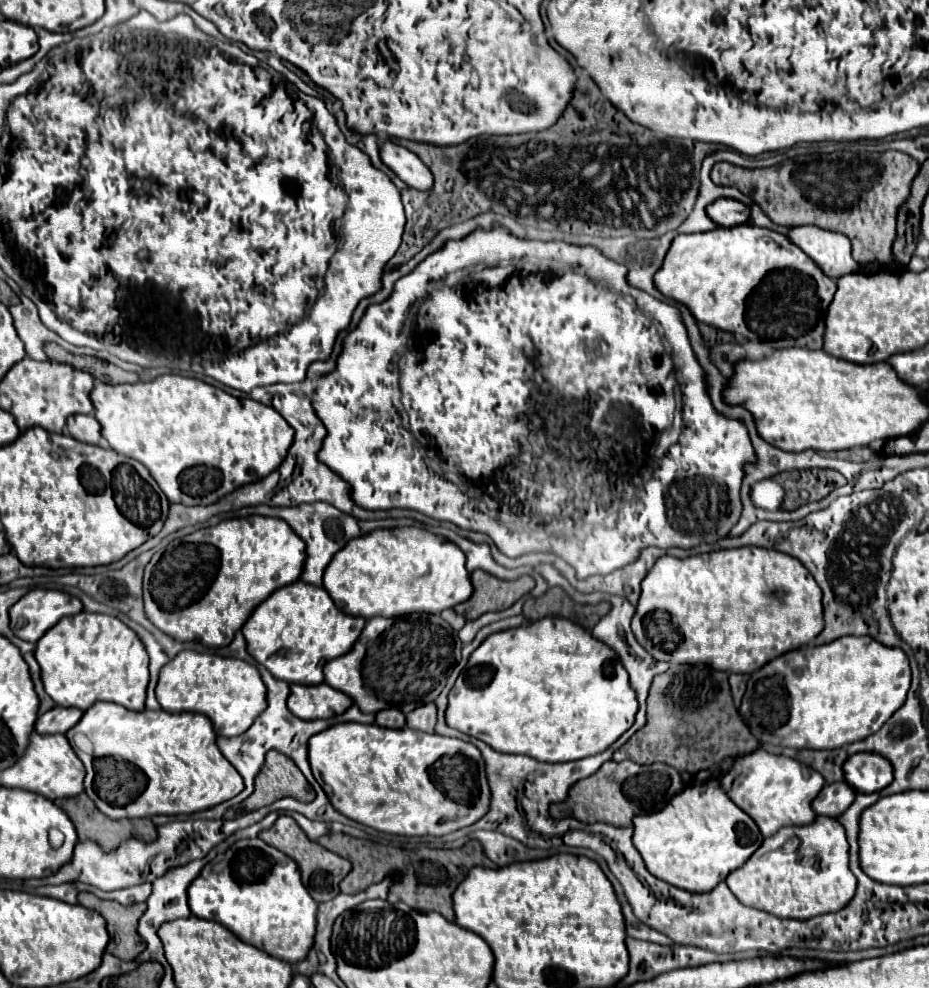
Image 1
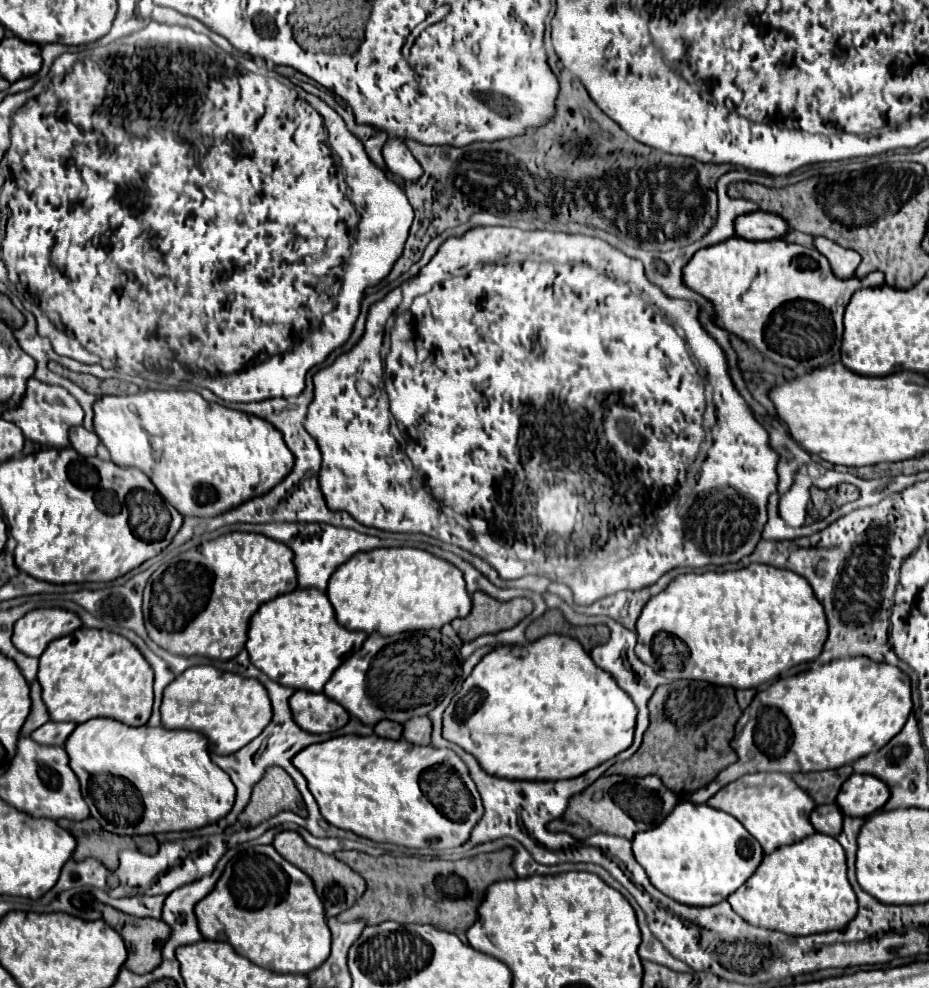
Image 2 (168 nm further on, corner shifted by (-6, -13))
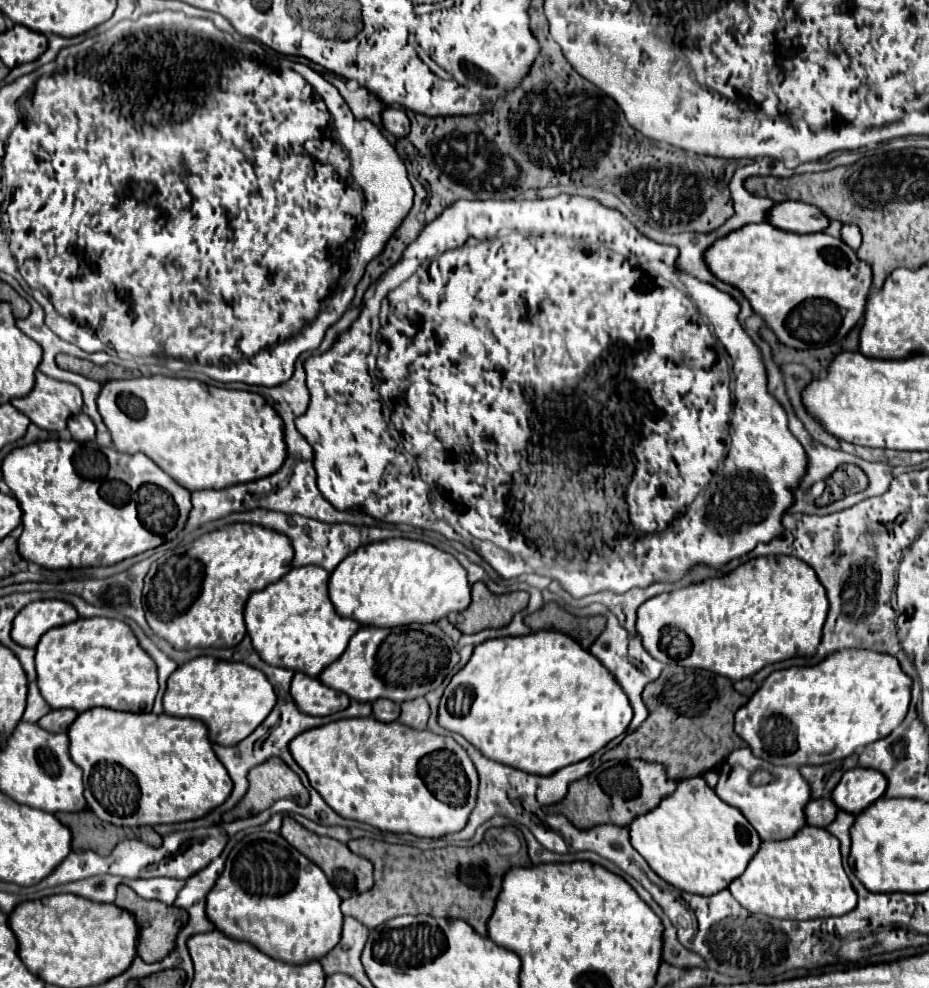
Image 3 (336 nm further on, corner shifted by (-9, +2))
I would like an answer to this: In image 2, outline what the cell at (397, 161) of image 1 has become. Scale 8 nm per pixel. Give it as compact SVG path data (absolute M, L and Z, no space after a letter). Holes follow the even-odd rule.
M394 138L394 140L388 140L382 148L382 154L384 154L384 162L386 162L386 168L394 174L394 176L400 176L404 182L414 182L414 180L420 180L420 176L424 174L424 170L420 168L420 164L416 162L416 158L408 152L408 148L404 146L402 140Z

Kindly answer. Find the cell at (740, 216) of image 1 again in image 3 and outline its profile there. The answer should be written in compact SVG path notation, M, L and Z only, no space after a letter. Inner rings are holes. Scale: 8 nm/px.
M785 201L769 211L769 223L793 233L819 233L829 227L829 217L809 203Z

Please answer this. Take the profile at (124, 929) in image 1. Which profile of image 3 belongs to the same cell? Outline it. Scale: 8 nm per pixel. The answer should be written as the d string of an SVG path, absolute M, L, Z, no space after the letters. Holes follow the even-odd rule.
M129 887L123 889L123 895L119 893L117 905L123 909L129 909L139 923L141 929L141 937L139 937L139 945L137 945L137 955L145 961L145 963L155 963L161 961L163 957L167 957L171 953L171 949L175 949L175 939L181 931L181 925L187 923L187 913L185 909L181 911L175 905L163 905L161 901L147 901L137 897Z

